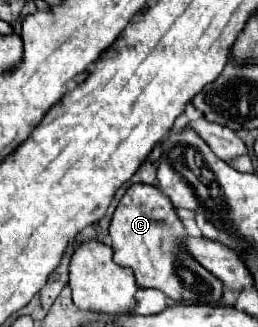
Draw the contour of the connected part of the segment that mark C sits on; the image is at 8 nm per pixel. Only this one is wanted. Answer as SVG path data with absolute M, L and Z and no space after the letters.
M134 183L128 187L110 223L114 261L122 267L134 269L140 287L160 289L178 303L194 301L216 305L222 297L224 285L184 249L182 241L186 235L186 227L176 215L176 207L170 199L160 191L160 187L146 183Z

